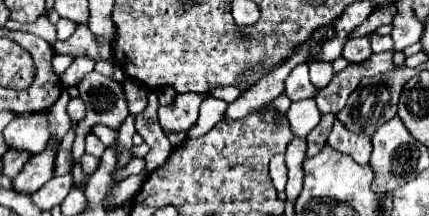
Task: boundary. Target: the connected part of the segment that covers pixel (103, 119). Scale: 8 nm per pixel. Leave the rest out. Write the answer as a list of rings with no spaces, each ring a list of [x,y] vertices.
[[[91,71],[89,75],[83,77],[83,81],[79,83],[79,97],[83,99],[85,107],[87,107],[87,117],[78,124],[75,129],[76,137],[72,145],[72,154],[75,159],[75,165],[72,169],[72,175],[74,183],[81,189],[84,190],[87,181],[86,173],[82,170],[80,164],[80,158],[85,153],[85,137],[90,129],[95,125],[107,125],[107,127],[113,127],[113,129],[119,129],[119,125],[125,121],[129,109],[127,109],[127,97],[125,97],[125,91],[123,91],[123,85],[117,83],[113,77],[105,77],[105,75],[99,75],[97,71]]]

